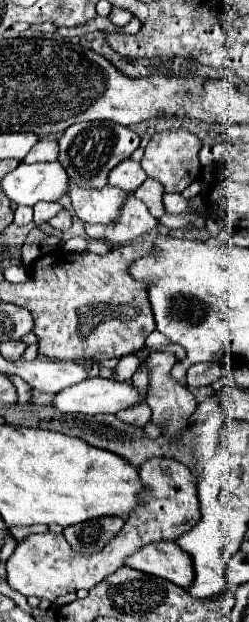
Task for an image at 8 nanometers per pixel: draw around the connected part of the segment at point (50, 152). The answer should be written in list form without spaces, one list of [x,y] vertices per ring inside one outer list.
[[[41,139],[33,151],[29,151],[29,155],[23,159],[25,163],[41,163],[41,161],[57,161],[59,159],[59,145],[57,141],[49,141],[49,139]]]

